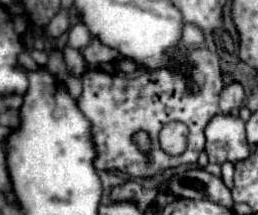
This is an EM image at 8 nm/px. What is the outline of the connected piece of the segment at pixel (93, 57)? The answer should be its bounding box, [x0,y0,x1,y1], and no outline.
[81,37,119,69]

